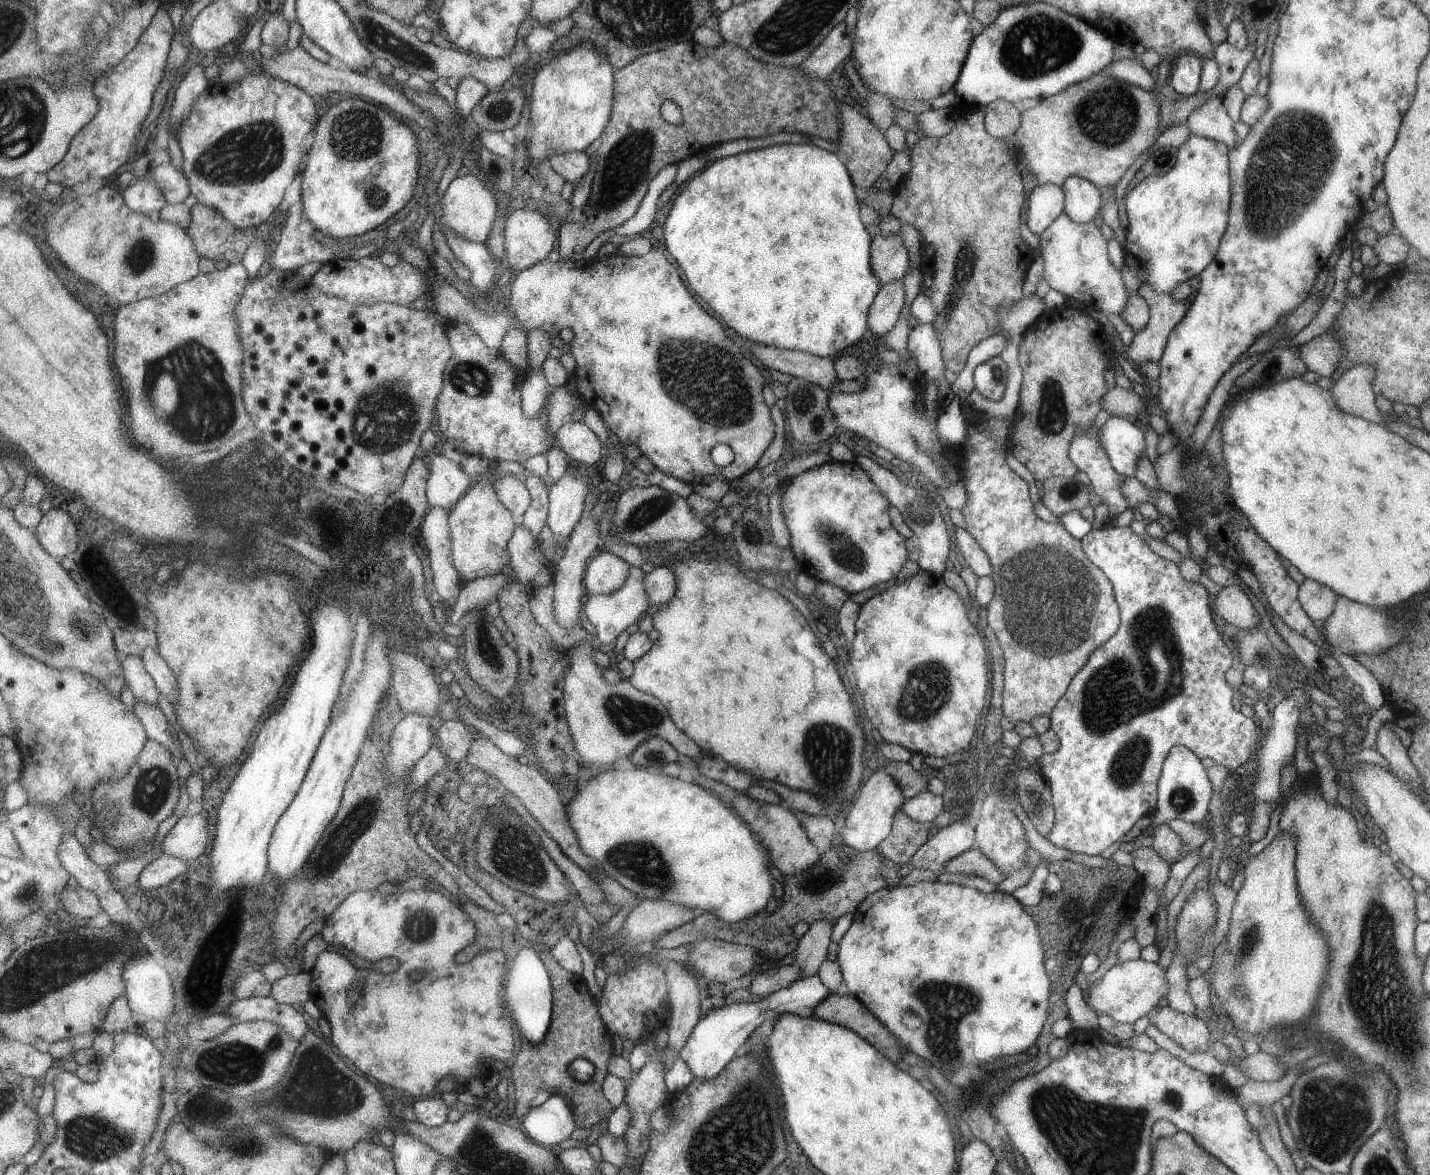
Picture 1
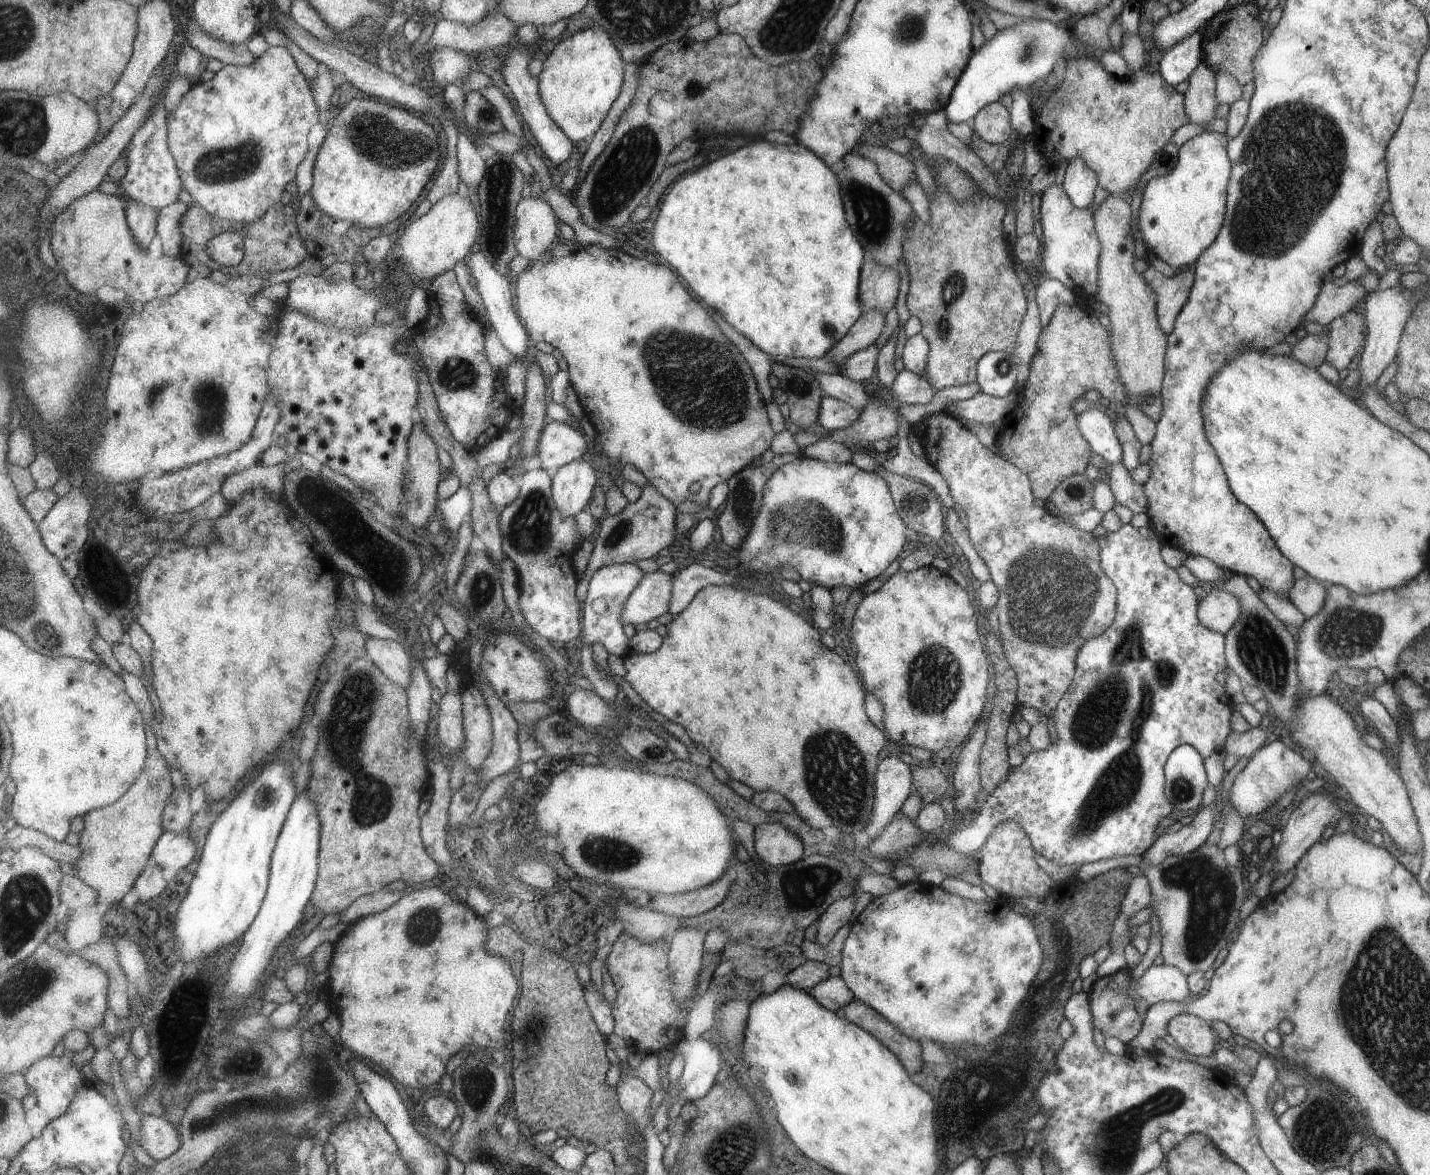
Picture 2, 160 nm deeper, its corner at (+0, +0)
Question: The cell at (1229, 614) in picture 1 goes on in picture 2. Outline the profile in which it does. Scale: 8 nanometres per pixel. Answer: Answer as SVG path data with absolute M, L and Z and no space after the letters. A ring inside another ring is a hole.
M1223 589L1211 590L1197 607L1199 622L1213 632L1224 635L1240 614L1240 602L1237 597Z

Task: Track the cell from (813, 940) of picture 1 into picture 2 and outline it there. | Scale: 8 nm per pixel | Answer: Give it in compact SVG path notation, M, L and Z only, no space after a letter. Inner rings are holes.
M851 893L846 897L835 899L825 909L823 914L818 918L818 928L816 930L815 942L825 946L833 934L841 928L851 918L851 910L855 904L857 893Z

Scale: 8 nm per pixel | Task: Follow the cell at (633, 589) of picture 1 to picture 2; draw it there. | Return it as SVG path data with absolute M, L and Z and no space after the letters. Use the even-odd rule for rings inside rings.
M658 570L643 573L641 580L629 594L622 616L624 624L647 623L668 612L671 577L671 574Z

